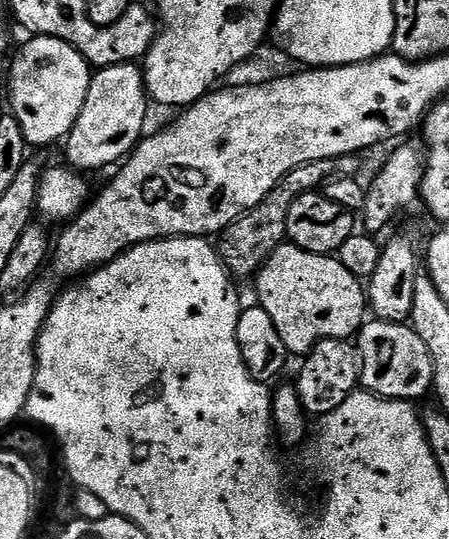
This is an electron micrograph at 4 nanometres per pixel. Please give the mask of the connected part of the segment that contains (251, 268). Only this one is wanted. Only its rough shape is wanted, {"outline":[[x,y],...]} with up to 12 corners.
{"outline":[[306,162],[219,233],[228,275],[255,277],[285,243],[286,214],[337,175]]}

